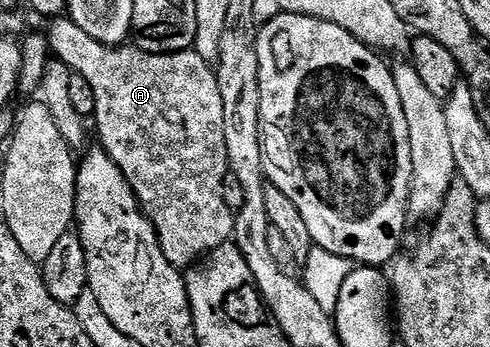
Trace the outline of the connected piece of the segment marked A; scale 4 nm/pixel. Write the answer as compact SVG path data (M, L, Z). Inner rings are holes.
M67 16L50 18L44 25L43 33L49 40L49 49L55 55L56 61L67 64L74 75L81 77L82 74L85 77L85 82L93 93L93 118L97 121L97 138L101 141L98 142L100 149L105 150L111 160L115 160L119 172L123 172L127 184L131 184L137 203L141 205L142 212L148 216L149 223L155 228L157 239L163 248L163 256L167 256L167 260L175 267L189 268L224 242L230 241L233 237L235 214L232 209L229 211L229 202L225 199L225 178L227 182L229 157L227 156L227 140L223 136L223 96L219 96L216 69L192 48L180 50L174 54L156 54L141 50L135 44L105 46L99 40L87 36L87 32L83 32L83 28L76 26Z

